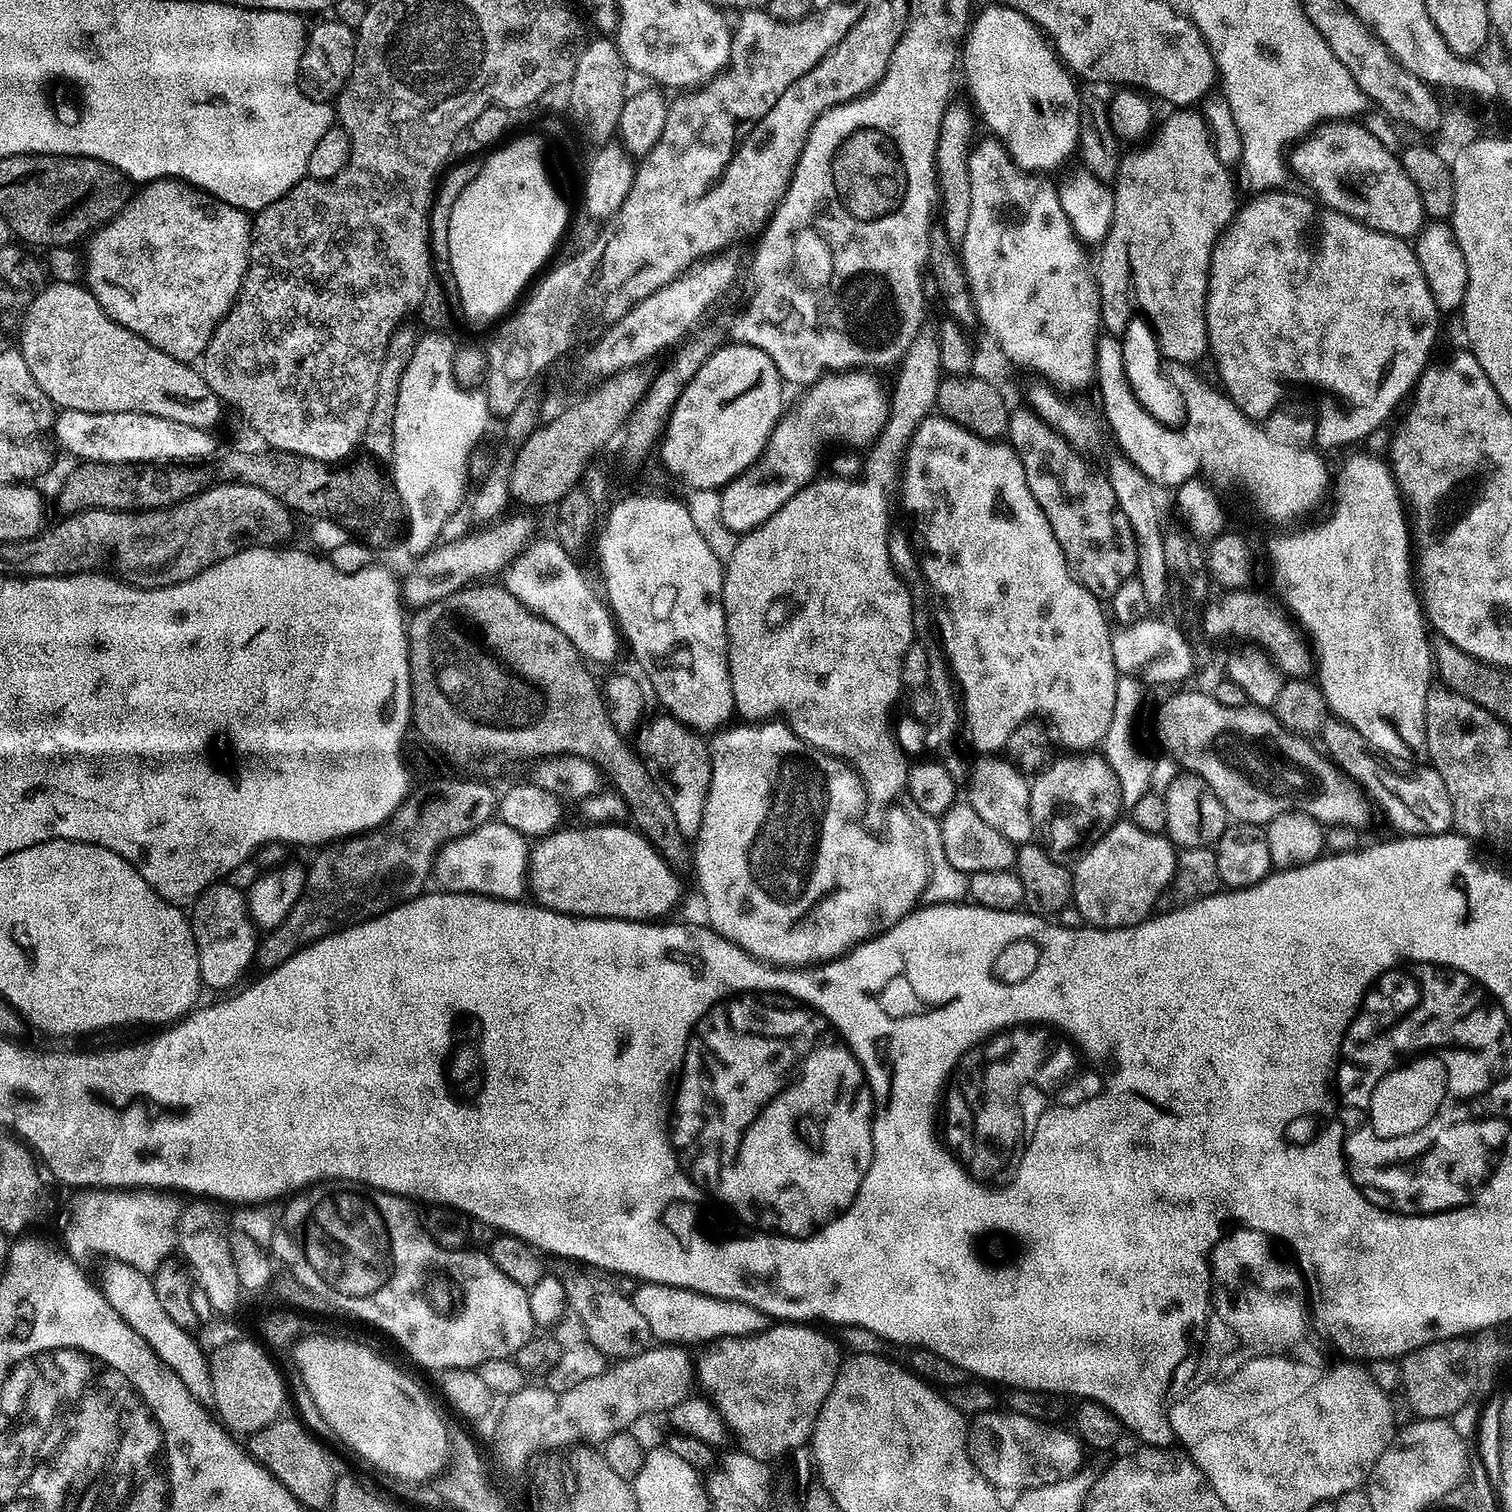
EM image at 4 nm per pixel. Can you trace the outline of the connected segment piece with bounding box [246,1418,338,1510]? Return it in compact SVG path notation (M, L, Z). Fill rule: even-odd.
M277 1418L273 1424L268 1424L262 1430L253 1432L247 1437L246 1450L258 1461L300 1504L305 1504L310 1510L327 1509L332 1502L336 1489L338 1472L332 1469L332 1460L328 1452L299 1424L296 1420Z

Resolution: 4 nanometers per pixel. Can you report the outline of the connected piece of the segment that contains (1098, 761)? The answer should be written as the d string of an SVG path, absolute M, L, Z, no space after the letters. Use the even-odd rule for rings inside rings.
M1092 750L1064 755L1068 756L1062 757L1061 760L1060 757L1053 759L1030 784L1032 818L1033 821L1039 822L1034 828L1035 835L1050 854L1050 858L1061 862L1067 861L1067 856L1083 856L1108 833L1113 824L1117 823L1121 815L1119 812L1122 812L1118 778L1114 770L1110 770L1103 755ZM1056 804L1060 807L1057 816Z

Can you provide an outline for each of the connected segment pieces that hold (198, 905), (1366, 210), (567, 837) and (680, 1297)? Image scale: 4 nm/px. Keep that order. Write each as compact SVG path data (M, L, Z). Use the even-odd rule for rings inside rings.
M232 882L213 884L196 897L190 908L190 923L198 950L200 983L205 989L228 988L238 983L240 975L247 970L248 964L250 968L256 955L258 929L248 912L245 893L228 883Z
M1355 119L1330 120L1316 125L1291 149L1290 172L1309 188L1307 191L1323 207L1333 208L1334 211L1346 214L1359 224L1378 230L1382 234L1412 238L1426 223L1422 198L1418 198L1418 190L1414 182L1410 182L1410 174L1406 174L1406 170L1400 164L1399 155L1395 151L1392 153L1370 129L1363 128Z
M600 822L597 823L595 826L588 826L592 828L564 828L561 827L559 830L555 832L549 832L546 836L541 836L539 839L535 841L531 845L528 858L527 858L527 875L526 875L526 884L527 887L530 889L530 894L532 890L531 899L535 901L535 903L539 904L541 908L549 908L550 910L554 910L555 912L565 912L568 916L594 916L598 920L639 920L641 922L656 922L659 921L661 918L667 917L664 916L667 914L668 911L671 910L672 907L675 906L676 903L680 900L680 884L678 881L677 873L672 871L672 868L669 867L668 863L660 857L659 854L656 853L654 850L654 846L652 843L641 834L641 832L637 832L635 827L627 826L628 828L623 828L625 825L620 822Z
M644 1282L631 1293L631 1297L638 1314L646 1318L646 1326L652 1331L653 1337L668 1346L704 1346L724 1336L753 1336L770 1327L767 1314L746 1302L707 1296L689 1288Z

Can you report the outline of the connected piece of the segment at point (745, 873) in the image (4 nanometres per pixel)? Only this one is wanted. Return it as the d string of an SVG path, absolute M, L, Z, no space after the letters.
M756 722L751 726L740 726L744 728L732 728L733 726L725 727L723 730L717 731L710 740L710 751L712 754L712 781L710 782L710 794L706 798L706 810L702 810L702 826L700 833L694 837L694 877L700 883L700 892L704 895L704 904L708 907L707 923L712 927L718 935L726 938L730 942L734 942L742 950L749 952L756 960L763 960L765 964L779 966L782 968L792 968L795 970L803 970L809 966L818 964L827 964L829 960L836 960L842 955L852 951L853 948L861 945L866 940L871 940L873 936L880 935L881 932L886 932L892 929L902 917L907 916L921 903L924 888L928 885L928 859L926 858L926 850L924 849L924 839L920 837L920 831L914 826L914 822L908 815L896 806L891 809L892 821L888 824L888 840L879 840L876 836L871 836L866 829L860 825L859 816L866 805L866 785L860 779L855 768L849 766L839 756L829 756L827 752L821 752L818 748L813 748L807 744L805 740L799 738L792 733L792 729L784 722Z

